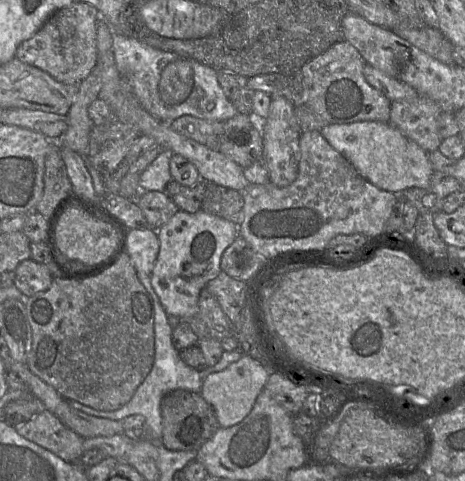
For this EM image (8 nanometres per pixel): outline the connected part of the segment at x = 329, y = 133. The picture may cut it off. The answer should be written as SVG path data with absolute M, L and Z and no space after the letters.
M357 121L328 124L322 127L320 133L351 163L359 175L381 190L399 195L408 188L425 188L430 184L434 169L429 160L429 152L407 138L390 122Z

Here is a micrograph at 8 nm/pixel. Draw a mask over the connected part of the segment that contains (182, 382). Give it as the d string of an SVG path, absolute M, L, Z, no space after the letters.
M137 272L137 277L141 284L145 287L151 296L154 307L154 335L155 335L155 357L150 373L145 380L136 389L134 395L123 407L115 411L101 411L83 405L75 400L67 400L68 404L87 415L110 419L114 421L122 421L131 415L142 415L145 418L146 438L150 441L161 442L162 438L162 416L161 416L161 400L165 394L170 391L181 389L189 392L200 393L204 380L200 377L200 373L189 367L180 358L180 351L176 350L172 344L172 328L167 321L167 313L163 309L160 300L155 293L150 275L144 272Z

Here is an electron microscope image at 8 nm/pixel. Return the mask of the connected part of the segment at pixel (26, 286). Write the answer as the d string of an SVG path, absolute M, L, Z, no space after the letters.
M31 258L20 262L16 268L14 286L30 297L46 291L53 281L49 269Z

